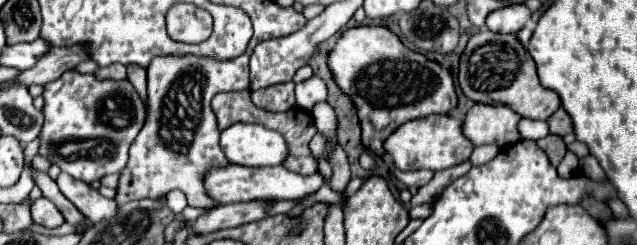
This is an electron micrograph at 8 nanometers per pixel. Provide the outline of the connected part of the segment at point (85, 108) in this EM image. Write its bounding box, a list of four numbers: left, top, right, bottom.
[39,70,145,182]

